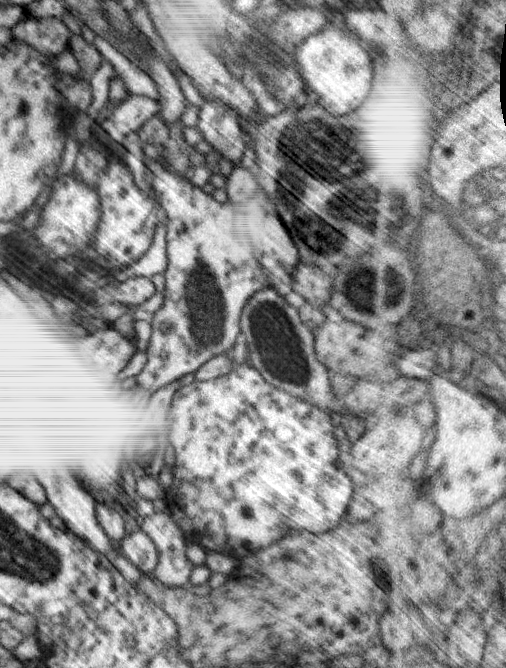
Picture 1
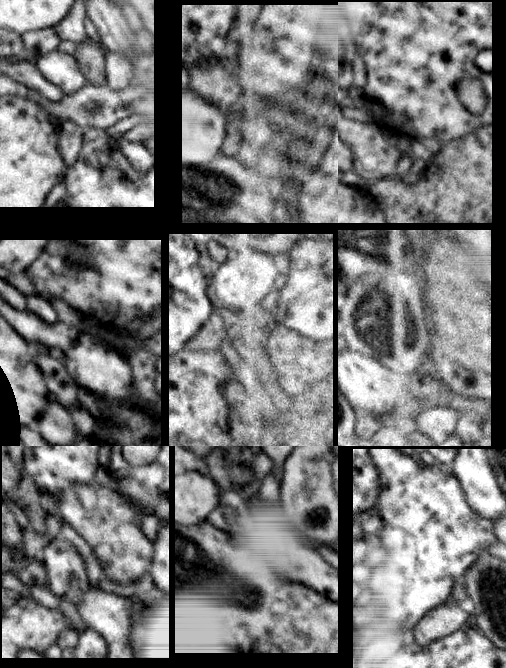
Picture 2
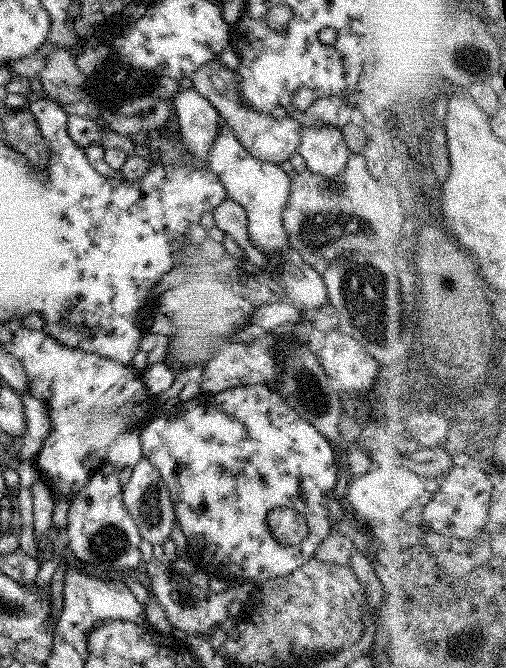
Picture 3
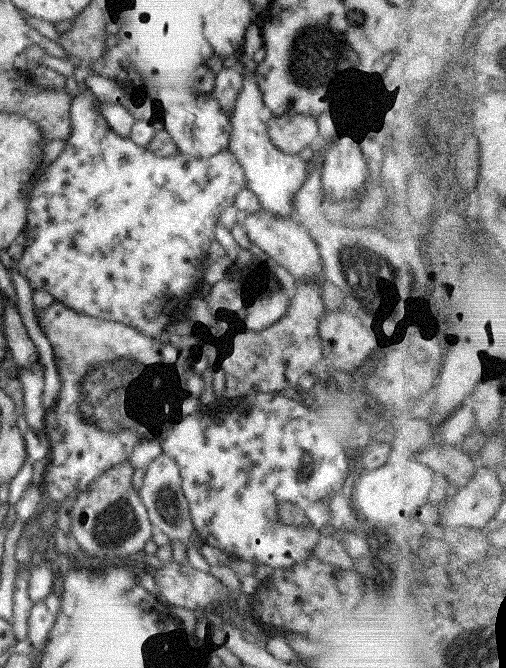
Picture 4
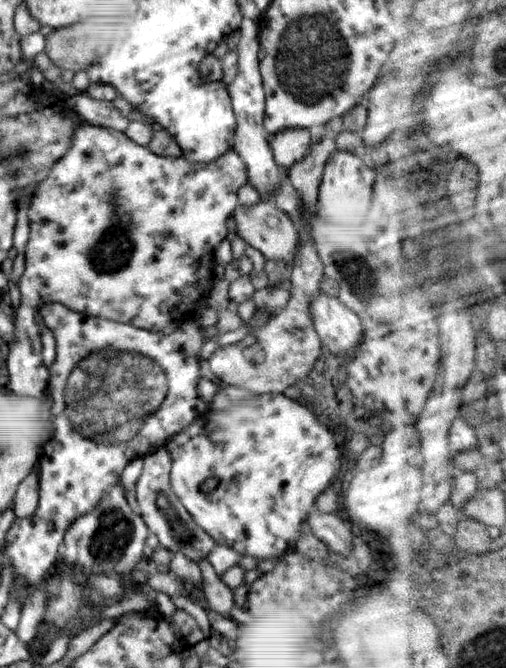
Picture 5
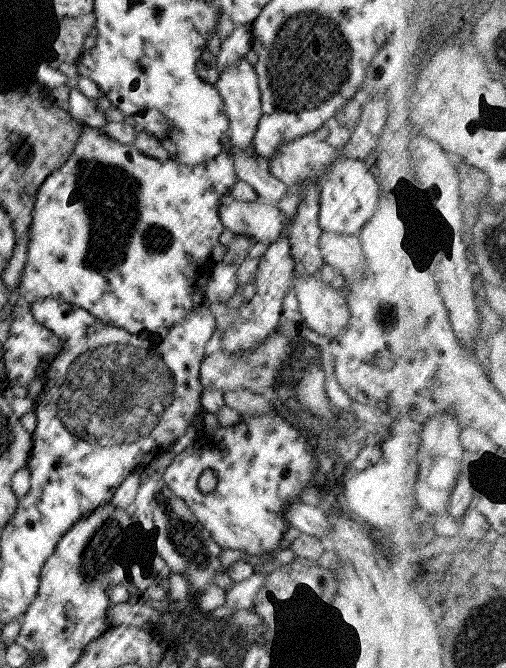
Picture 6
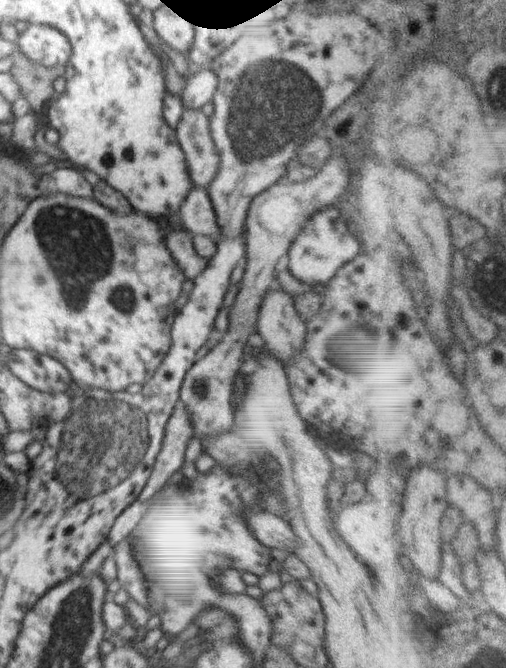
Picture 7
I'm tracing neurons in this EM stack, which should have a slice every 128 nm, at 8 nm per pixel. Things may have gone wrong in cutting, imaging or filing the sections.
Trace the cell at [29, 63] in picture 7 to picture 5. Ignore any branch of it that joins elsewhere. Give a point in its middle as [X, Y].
[73, 47]

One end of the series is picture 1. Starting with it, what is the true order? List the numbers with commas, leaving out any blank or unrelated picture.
1, 2, 3, 4, 5, 6, 7

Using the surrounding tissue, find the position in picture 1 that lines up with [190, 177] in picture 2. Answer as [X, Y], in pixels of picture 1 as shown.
[325, 135]

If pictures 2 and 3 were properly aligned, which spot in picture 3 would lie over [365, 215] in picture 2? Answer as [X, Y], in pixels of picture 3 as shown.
[186, 667]

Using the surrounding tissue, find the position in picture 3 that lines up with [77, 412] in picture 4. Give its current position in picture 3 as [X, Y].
[53, 449]

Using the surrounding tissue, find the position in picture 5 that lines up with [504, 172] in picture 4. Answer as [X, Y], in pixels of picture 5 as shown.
[499, 177]

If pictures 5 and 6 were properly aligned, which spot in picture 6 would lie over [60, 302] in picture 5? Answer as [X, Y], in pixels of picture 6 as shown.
[62, 303]

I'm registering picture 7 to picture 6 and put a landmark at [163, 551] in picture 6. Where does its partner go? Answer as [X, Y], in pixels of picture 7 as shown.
[145, 589]

